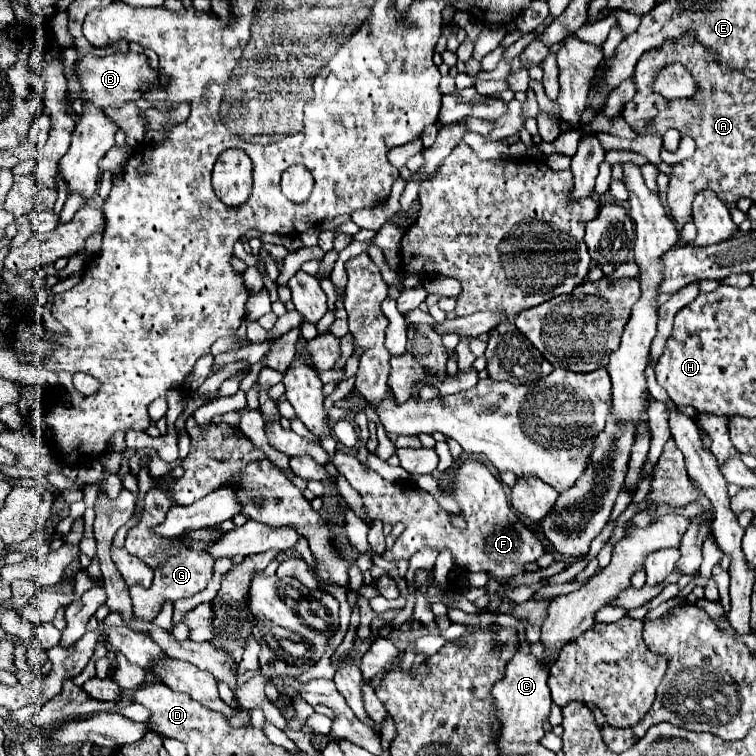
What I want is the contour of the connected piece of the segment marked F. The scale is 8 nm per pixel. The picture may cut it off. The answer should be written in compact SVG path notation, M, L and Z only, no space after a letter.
M337 451L333 463L339 471L341 471L341 461L347 461L343 465L343 475L351 483L351 487L359 491L367 519L383 521L385 525L391 527L397 523L405 525L405 531L399 535L393 547L383 551L383 559L397 563L397 561L409 561L423 547L433 547L437 551L449 549L453 555L453 569L449 571L447 587L453 591L461 587L459 579L465 573L487 571L493 579L509 579L517 573L523 573L527 563L535 563L543 553L547 553L547 547L541 543L541 539L509 507L501 481L495 479L489 467L479 459L467 457L465 461L455 465L449 473L449 483L443 485L443 491L451 495L461 507L459 517L463 517L467 523L467 529L463 531L451 525L449 521L451 513L441 509L435 503L433 495L427 493L425 489L413 483L403 485L403 483L385 481L373 469L367 469L357 459L349 459L345 453Z

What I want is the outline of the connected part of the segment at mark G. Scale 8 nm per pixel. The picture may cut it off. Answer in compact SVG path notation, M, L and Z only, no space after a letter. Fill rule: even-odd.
M149 489L145 493L145 511L141 521L129 529L127 539L125 539L125 549L139 557L141 561L145 561L153 571L155 571L155 579L151 589L143 589L143 587L131 587L129 595L133 601L133 617L131 619L155 619L163 607L165 601L179 601L179 599L187 599L193 597L195 593L203 591L207 587L207 583L213 577L213 567L215 567L215 557L207 553L207 547L211 543L215 543L215 539L223 537L221 529L199 529L199 531L191 531L187 535L181 535L179 539L159 539L159 535L155 535L151 531L151 527L157 527L157 523L161 523L167 515L167 511L173 507L173 499L169 499L169 493L165 489ZM177 547L179 553L171 555L171 549Z

